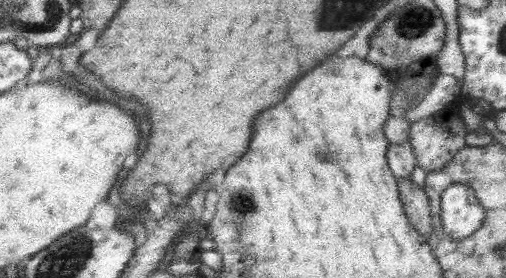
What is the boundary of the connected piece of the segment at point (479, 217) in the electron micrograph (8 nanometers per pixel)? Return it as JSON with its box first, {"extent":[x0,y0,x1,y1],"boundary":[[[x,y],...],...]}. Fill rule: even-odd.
{"extent":[440,184,486,239],"boundary":[[[461,184],[445,190],[440,205],[442,229],[455,239],[471,237],[481,229],[486,219],[486,209],[473,187]]]}

